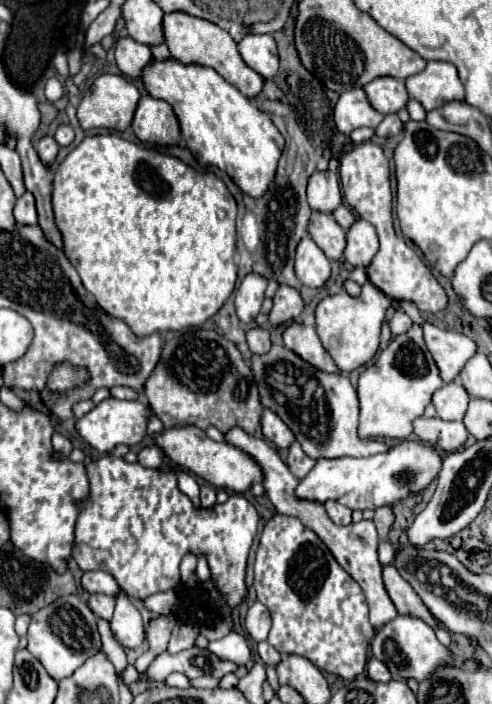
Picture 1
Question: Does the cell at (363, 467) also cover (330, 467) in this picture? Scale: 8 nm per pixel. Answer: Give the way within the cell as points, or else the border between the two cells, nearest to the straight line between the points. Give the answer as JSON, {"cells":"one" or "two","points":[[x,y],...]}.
{"cells":"one","points":[[346,463]]}

